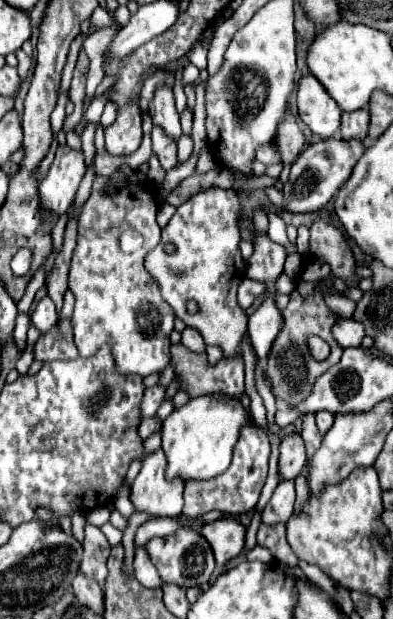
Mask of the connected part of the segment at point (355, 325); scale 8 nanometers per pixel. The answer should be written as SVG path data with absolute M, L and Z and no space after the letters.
M338 319L334 325L334 339L340 347L358 347L364 339L364 327L356 319Z

